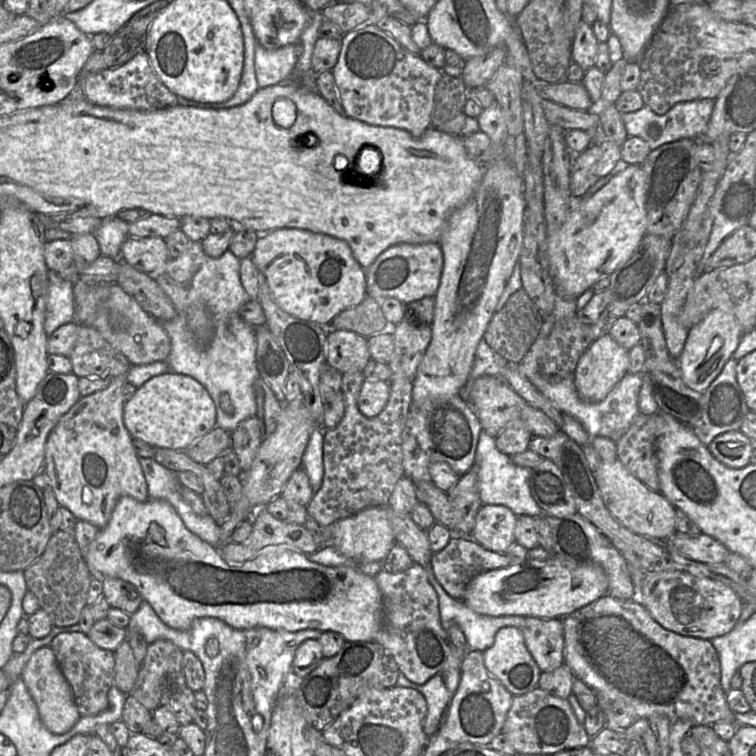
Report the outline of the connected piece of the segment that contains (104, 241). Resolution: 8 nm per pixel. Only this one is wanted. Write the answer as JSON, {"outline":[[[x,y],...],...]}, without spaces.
{"outline":[[[117,216],[102,219],[100,226],[93,233],[101,255],[120,259],[122,244],[129,237],[128,225],[129,223]]]}

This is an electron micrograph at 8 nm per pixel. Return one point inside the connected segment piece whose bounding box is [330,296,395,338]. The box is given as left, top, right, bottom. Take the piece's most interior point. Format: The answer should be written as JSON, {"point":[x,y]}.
{"point":[366,319]}

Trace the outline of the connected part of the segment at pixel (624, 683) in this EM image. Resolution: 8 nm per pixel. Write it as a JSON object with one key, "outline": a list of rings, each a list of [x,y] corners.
{"outline":[[[608,594],[562,618],[562,623],[564,632],[564,664],[571,669],[575,678],[583,681],[595,693],[603,695],[611,702],[622,700],[627,707],[634,711],[637,718],[648,719],[652,715],[665,715],[670,720],[671,725],[678,720],[690,721],[693,726],[712,725],[720,721],[736,724],[734,712],[729,708],[726,693],[721,687],[719,657],[709,640],[683,636],[667,630],[651,617],[638,599],[618,599]]]}

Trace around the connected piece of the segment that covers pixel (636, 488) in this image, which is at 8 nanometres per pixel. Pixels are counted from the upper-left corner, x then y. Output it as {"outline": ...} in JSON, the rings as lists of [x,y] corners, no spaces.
{"outline":[[[618,458],[602,461],[594,478],[606,508],[630,531],[659,540],[668,540],[677,533],[675,506],[662,493],[652,491],[637,479]]]}

